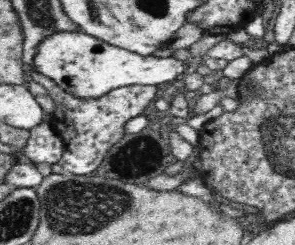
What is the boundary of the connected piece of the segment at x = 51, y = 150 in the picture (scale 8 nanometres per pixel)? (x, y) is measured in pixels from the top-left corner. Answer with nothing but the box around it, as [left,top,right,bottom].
[20,121,64,163]

